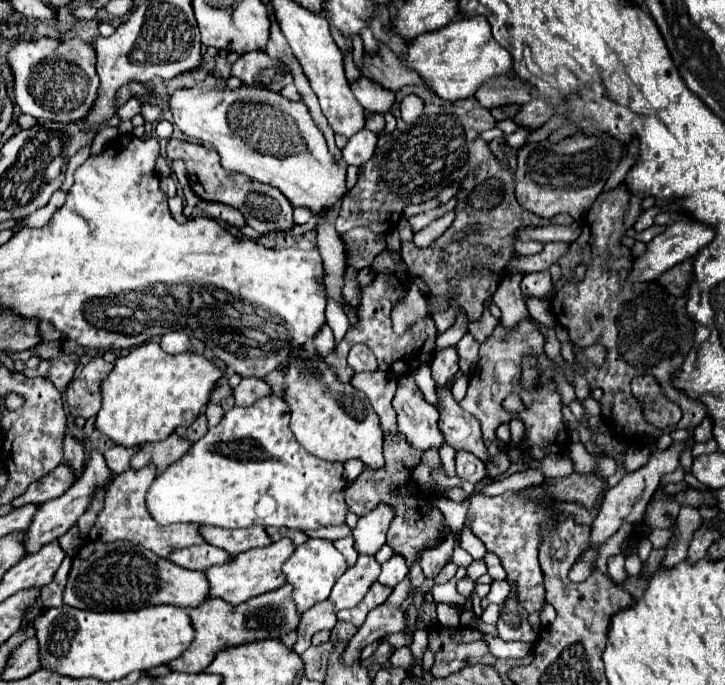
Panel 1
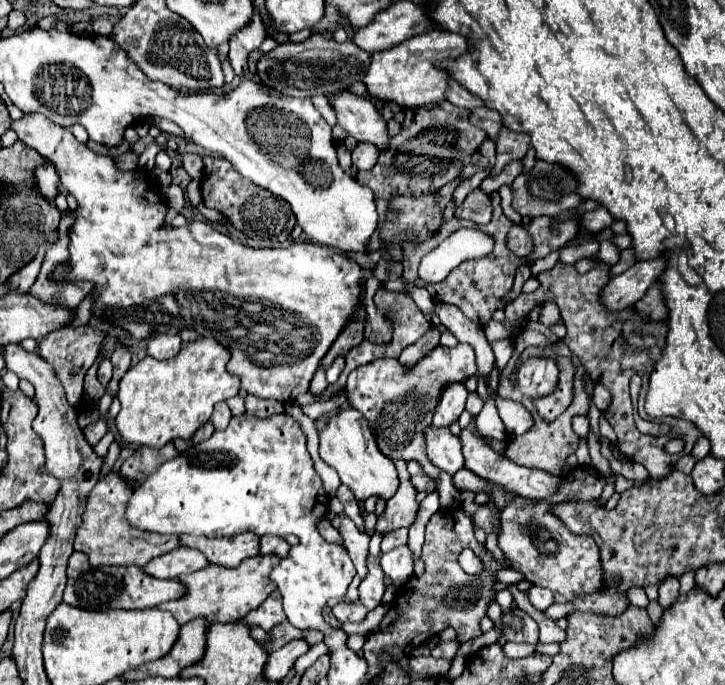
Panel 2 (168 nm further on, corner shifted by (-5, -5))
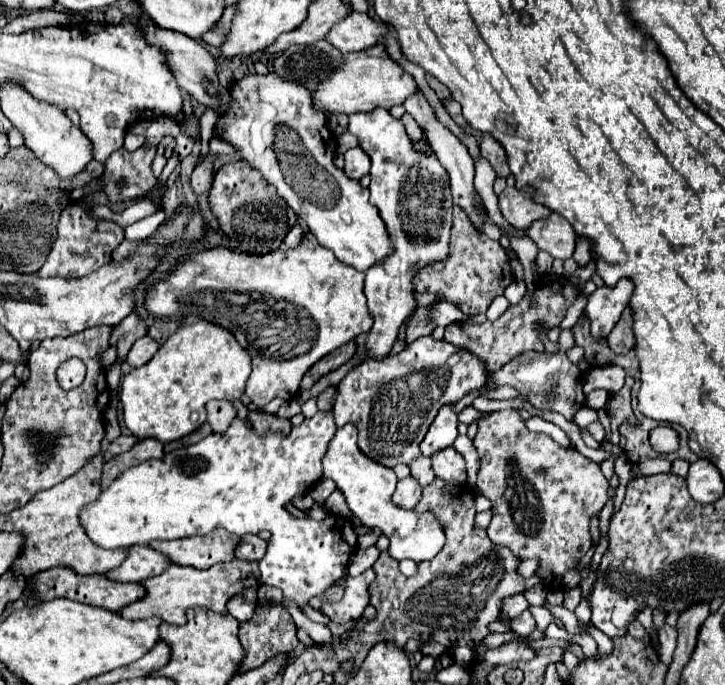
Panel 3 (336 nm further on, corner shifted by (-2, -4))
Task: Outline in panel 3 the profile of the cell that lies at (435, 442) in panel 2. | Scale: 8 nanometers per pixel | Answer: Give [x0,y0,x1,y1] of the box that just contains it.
[431,447,465,483]

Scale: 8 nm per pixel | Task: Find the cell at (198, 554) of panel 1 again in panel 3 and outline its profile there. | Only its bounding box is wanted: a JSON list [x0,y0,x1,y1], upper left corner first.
[105,545,169,583]

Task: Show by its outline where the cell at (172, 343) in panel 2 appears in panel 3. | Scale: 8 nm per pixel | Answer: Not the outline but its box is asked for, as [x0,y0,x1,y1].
[125,335,159,367]

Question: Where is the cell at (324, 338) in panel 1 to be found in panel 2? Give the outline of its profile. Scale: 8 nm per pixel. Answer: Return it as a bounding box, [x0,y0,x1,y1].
[310,366,328,394]

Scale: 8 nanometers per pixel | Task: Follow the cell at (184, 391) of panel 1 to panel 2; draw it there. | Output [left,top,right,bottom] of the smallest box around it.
[116,340,238,448]

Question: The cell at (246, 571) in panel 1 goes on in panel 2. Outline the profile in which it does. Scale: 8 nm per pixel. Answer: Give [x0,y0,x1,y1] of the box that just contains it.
[158,556,280,624]

